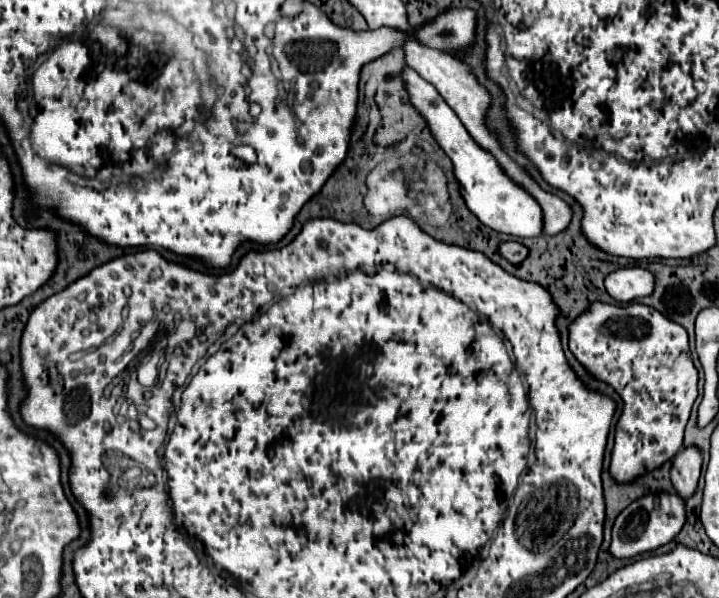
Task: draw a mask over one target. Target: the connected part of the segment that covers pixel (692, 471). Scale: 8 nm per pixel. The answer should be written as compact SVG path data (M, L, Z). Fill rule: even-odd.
M689 445L689 447L681 447L681 451L673 457L673 465L671 465L671 481L675 491L687 499L693 495L695 487L697 487L697 479L699 479L699 471L701 471L701 449L697 445Z

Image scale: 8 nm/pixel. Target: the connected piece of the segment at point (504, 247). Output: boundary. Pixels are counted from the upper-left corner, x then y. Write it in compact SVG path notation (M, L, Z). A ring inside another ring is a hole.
M517 241L501 243L499 251L501 251L501 255L503 255L505 259L509 259L511 263L521 263L521 261L527 259L527 255L529 255L529 249L527 249L523 243L517 243Z

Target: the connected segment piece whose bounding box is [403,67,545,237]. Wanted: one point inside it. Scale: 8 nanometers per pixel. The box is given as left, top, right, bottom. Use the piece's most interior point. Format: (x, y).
(499, 202)

